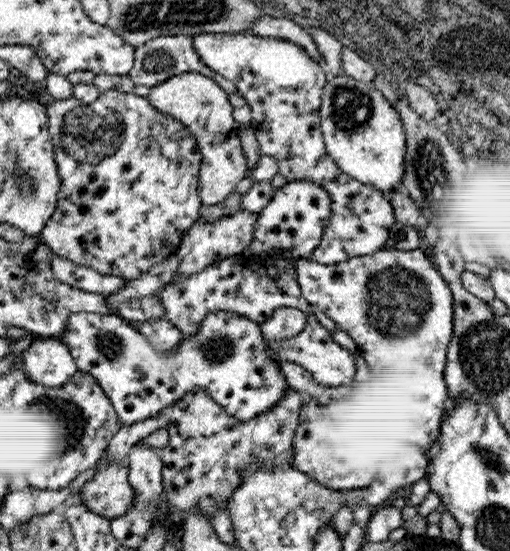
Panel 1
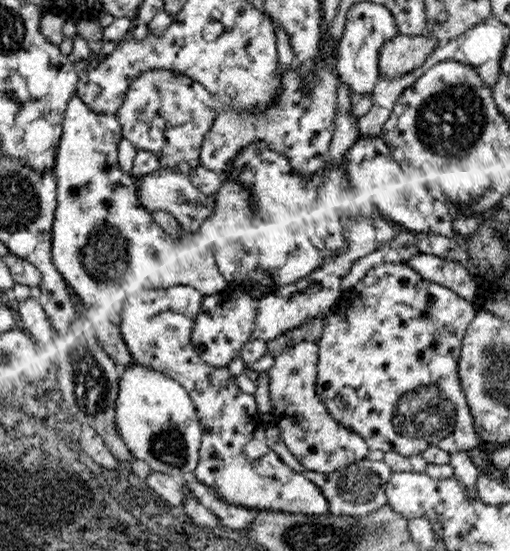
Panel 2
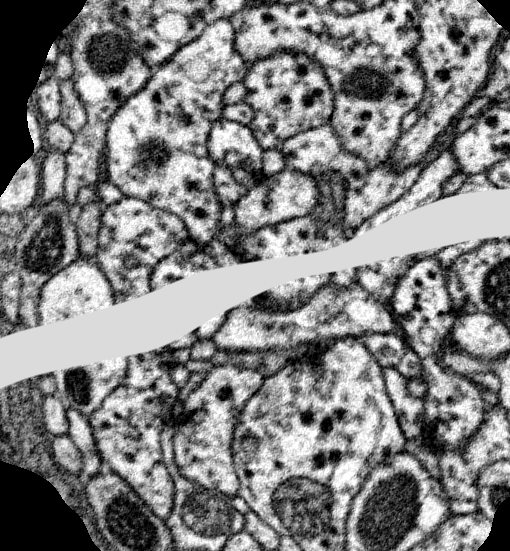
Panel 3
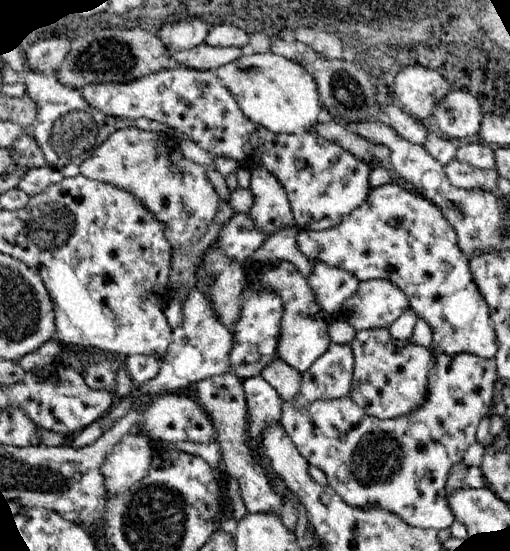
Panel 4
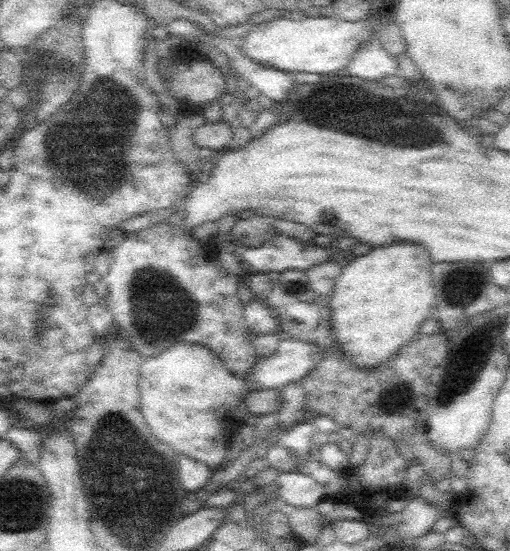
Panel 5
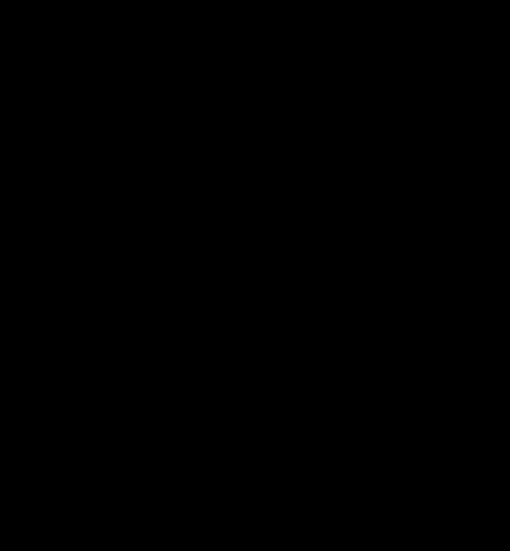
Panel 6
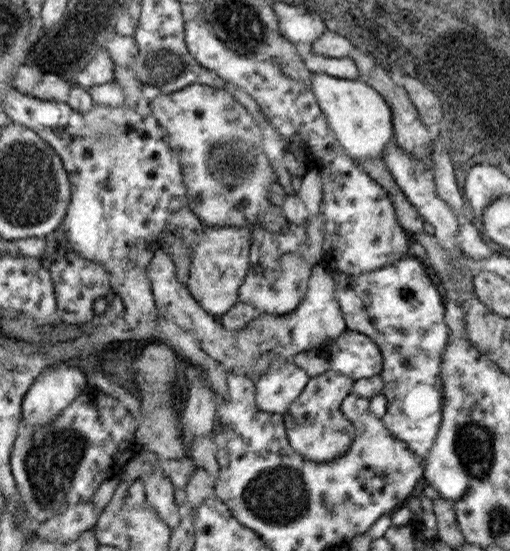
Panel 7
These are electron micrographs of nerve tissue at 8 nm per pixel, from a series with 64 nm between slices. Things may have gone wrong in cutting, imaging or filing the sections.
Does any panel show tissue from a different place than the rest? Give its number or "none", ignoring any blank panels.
5

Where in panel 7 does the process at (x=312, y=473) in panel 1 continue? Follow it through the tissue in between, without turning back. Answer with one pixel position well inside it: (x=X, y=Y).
(x=315, y=425)

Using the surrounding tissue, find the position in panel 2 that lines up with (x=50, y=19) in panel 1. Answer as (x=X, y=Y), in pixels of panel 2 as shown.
(x=468, y=528)

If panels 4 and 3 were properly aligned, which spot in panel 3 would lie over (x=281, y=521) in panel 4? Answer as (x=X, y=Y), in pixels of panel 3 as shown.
(x=463, y=136)

